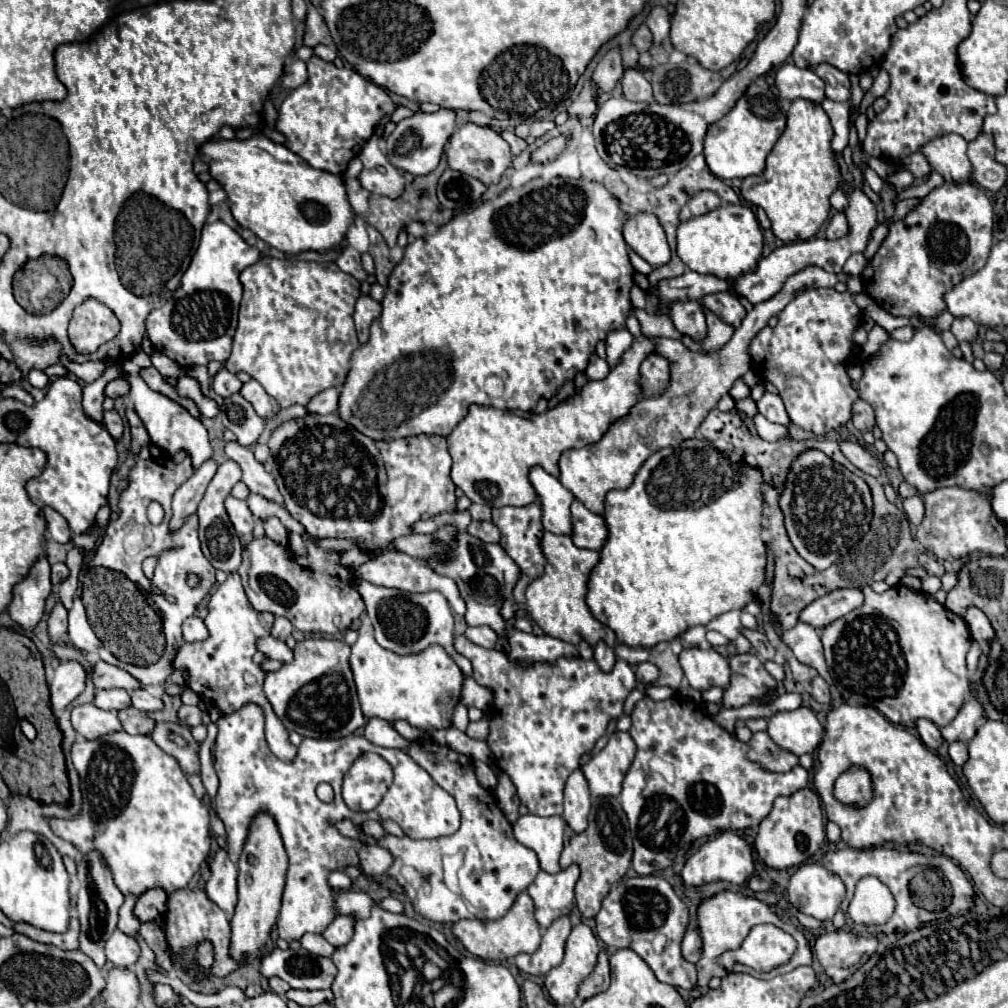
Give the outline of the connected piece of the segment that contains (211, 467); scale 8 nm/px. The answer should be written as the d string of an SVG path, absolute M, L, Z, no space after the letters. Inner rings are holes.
M215 460L205 462L173 496L173 516L169 520L169 532L177 532L185 520L197 512L197 506L205 494L207 484L215 476L217 464Z

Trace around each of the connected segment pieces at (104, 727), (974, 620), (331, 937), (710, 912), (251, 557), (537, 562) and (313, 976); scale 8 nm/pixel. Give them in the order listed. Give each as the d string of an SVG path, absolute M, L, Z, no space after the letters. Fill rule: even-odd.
M81 704L75 706L71 712L71 722L77 734L85 740L95 740L105 734L113 734L121 730L121 722L115 712L101 710L95 704Z
M969 608L965 614L965 624L969 628L969 634L973 640L995 640L995 630L989 622L989 618L979 610L979 608Z
M339 914L323 932L323 938L333 944L335 948L343 946L345 942L349 942L349 938L353 938L353 928L355 928L355 920L351 916Z
M719 892L715 894L713 898L705 900L699 910L697 910L697 916L699 916L699 932L701 932L701 938L703 938L703 956L701 960L697 962L697 972L699 972L699 986L705 988L709 984L709 980L713 976L719 976L721 974L721 966L719 966L719 956L727 950L737 950L743 942L743 938L749 934L749 930L757 924L775 924L779 928L783 928L785 932L789 932L795 940L797 940L797 952L795 956L785 964L785 966L779 966L775 970L771 970L769 974L755 974L751 968L745 968L751 976L757 976L757 978L773 978L777 974L787 974L791 970L795 970L797 966L811 966L811 946L807 942L807 938L803 936L801 930L797 930L795 926L791 924L785 924L783 920L779 920L779 916L775 912L771 912L771 908L757 900L757 898L751 898L751 896L743 896L739 892Z
M309 534L303 538L307 546L305 558L295 556L289 548L277 546L269 538L255 538L244 548L237 572L255 610L285 616L301 632L337 634L361 616L365 604L353 586L351 570L337 566L339 554L325 554L325 550L313 546L309 538Z
M529 504L529 506L507 506L507 508L495 508L493 510L493 524L501 530L501 540L499 544L503 550L515 560L515 564L521 568L521 578L513 590L513 598L519 606L525 604L525 588L543 574L543 568L547 564L545 554L541 550L541 538L543 538L543 526L541 526L541 506L539 504Z
M299 948L299 950L271 950L265 956L261 956L261 972L263 976L271 978L277 976L281 980L285 980L291 988L301 988L301 990L319 990L319 988L329 988L337 976L337 968L331 962L331 958L321 958L321 956L313 956L307 950Z

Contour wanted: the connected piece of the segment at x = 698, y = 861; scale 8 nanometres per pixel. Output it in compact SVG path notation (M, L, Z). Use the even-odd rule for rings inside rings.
M721 832L713 840L707 840L687 862L681 872L683 882L687 886L703 886L715 880L731 882L731 884L745 884L753 876L753 856L749 844L735 832Z

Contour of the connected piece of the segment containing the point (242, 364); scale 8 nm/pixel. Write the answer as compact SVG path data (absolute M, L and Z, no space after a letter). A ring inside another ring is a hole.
M263 256L257 264L241 272L243 300L239 308L239 326L233 338L233 352L225 368L233 374L247 372L257 380L281 408L307 404L315 394L327 388L341 388L349 374L351 354L361 346L353 326L353 308L359 292L359 282L337 268L335 262L307 262L293 258Z

